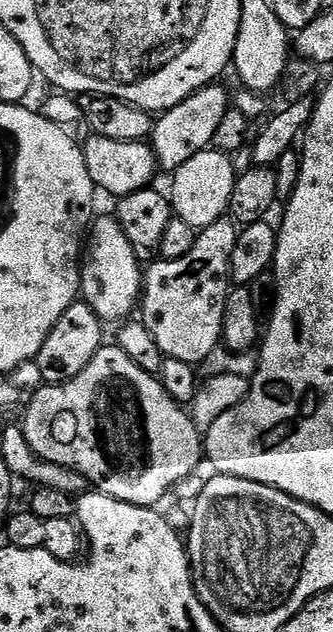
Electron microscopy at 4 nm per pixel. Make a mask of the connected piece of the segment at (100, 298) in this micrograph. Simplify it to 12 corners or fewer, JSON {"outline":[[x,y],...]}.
{"outline":[[112,215],[92,221],[80,295],[99,319],[128,319],[141,262]]}

